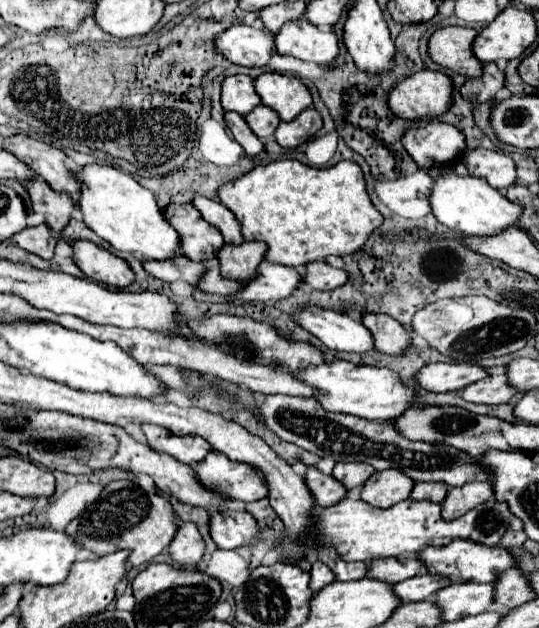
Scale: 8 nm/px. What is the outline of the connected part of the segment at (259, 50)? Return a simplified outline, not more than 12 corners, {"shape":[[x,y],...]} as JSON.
{"shape":[[234,25],[214,39],[230,63],[264,67],[274,37]]}

